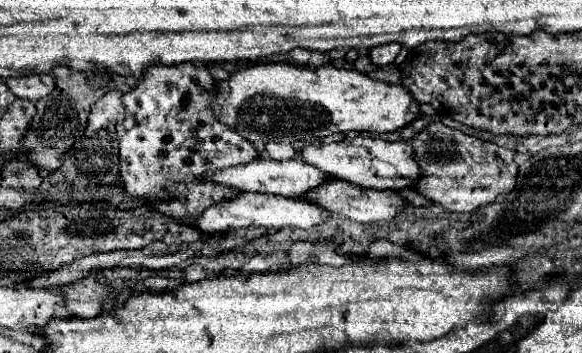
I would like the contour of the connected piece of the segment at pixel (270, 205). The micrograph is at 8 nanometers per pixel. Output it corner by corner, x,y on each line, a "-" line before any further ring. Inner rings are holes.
239,192
231,200
223,200
221,204
209,206
201,218
193,220
193,224
205,232
205,234
221,234
225,230
233,228
249,228
249,226
265,226
265,228
311,228
315,224
321,224
327,220
329,212
319,208
317,204
305,200
305,198
285,198
285,196
273,196
273,194
255,194
255,192

